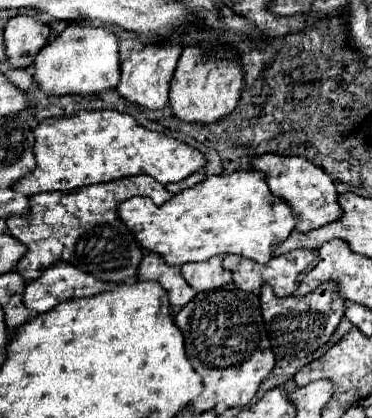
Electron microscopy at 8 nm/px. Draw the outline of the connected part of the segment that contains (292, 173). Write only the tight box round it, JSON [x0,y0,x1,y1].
[253,155,343,231]

